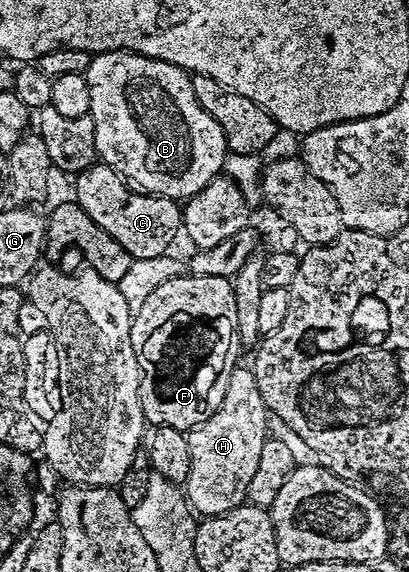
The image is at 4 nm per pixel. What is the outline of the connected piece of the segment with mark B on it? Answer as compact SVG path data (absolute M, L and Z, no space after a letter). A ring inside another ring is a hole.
M107 50L89 57L86 77L90 88L88 113L94 120L94 144L99 161L133 187L159 194L161 198L187 200L223 171L224 157L229 153L226 136L218 120L198 104L189 71L130 50Z

